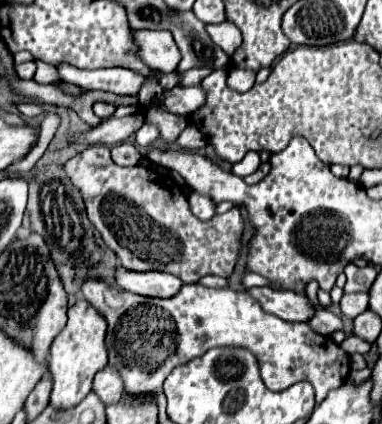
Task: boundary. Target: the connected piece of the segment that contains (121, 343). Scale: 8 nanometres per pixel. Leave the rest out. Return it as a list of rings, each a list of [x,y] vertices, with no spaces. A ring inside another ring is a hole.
[[[88,279],[82,285],[82,293],[108,323],[108,365],[120,373],[128,393],[158,391],[174,367],[204,355],[212,347],[244,347],[252,351],[260,365],[260,377],[272,391],[282,391],[288,383],[312,383],[318,405],[326,399],[328,391],[338,389],[350,373],[350,357],[332,337],[312,331],[306,323],[288,323],[264,313],[248,293],[182,285],[174,297],[152,299],[110,287],[96,279]]]

